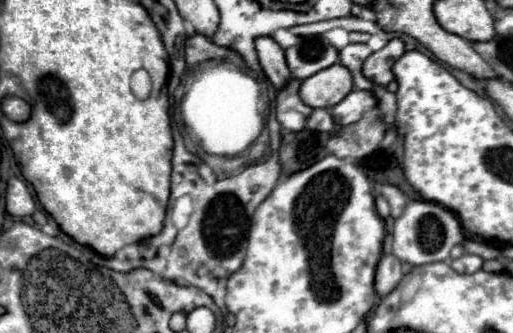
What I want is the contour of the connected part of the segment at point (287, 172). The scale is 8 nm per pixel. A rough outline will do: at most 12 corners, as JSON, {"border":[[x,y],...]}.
{"border":[[283,134],[281,176],[291,176],[327,156],[327,134]]}

